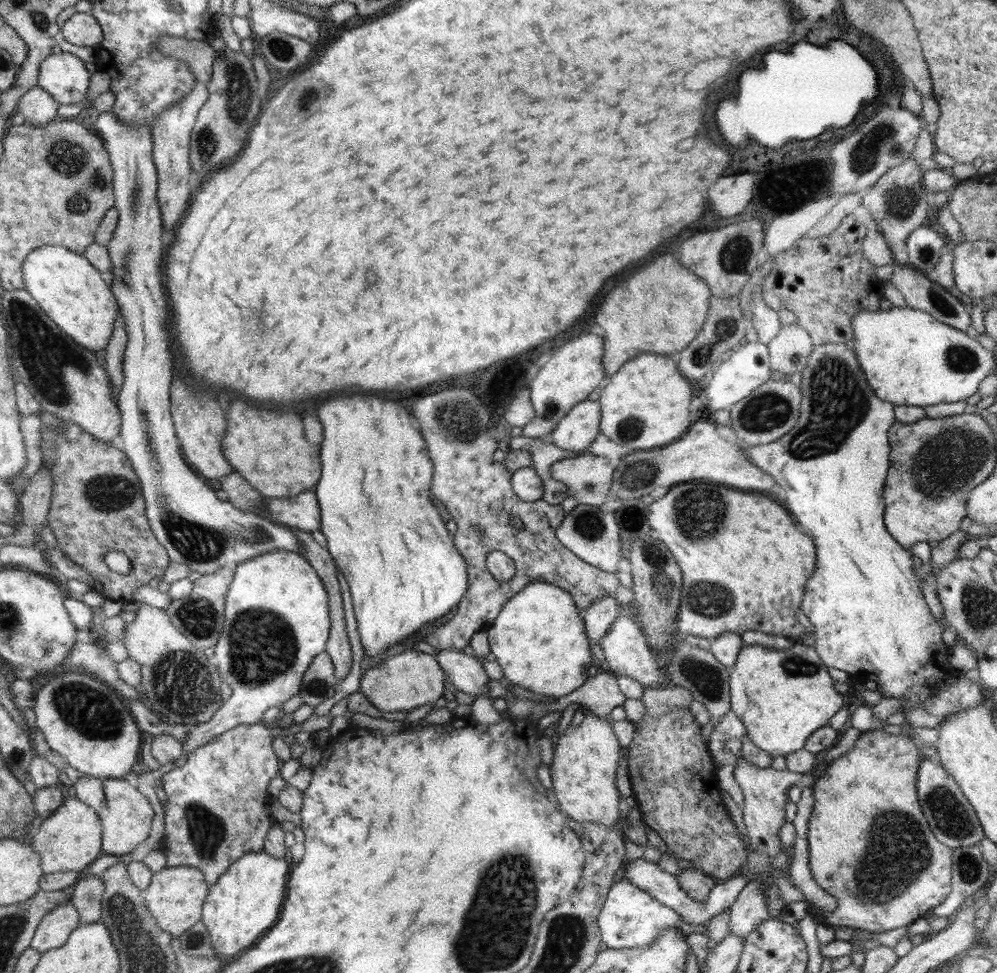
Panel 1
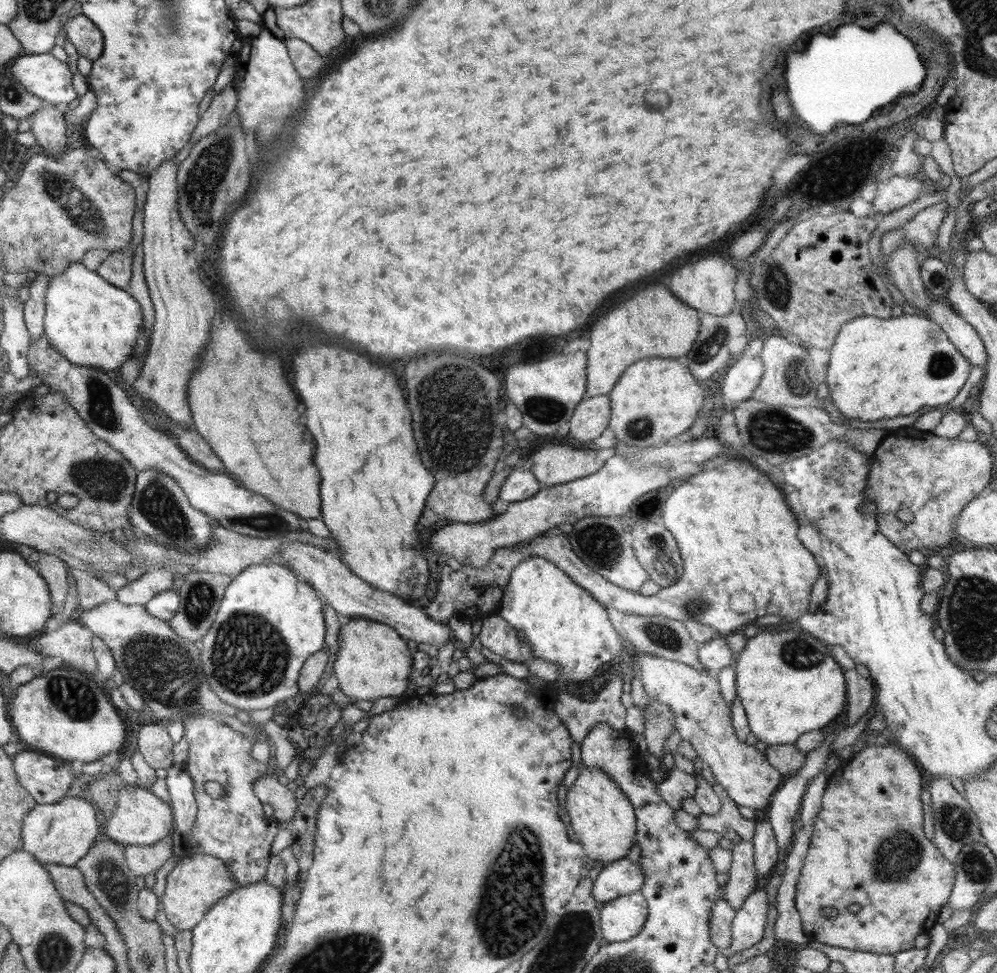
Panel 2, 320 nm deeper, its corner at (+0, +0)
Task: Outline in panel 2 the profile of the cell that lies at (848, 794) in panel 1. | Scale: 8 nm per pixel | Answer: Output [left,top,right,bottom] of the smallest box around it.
[795,741,955,956]

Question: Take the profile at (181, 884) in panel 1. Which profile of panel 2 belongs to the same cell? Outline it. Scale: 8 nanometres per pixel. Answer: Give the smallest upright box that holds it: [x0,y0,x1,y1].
[160,854,237,931]

